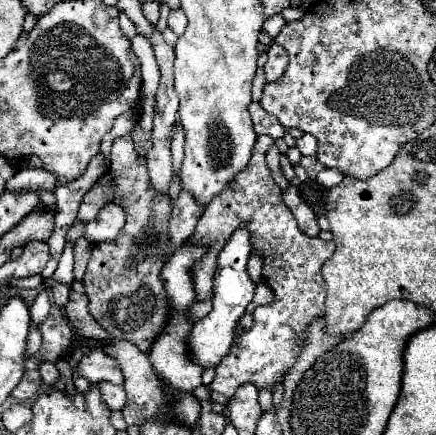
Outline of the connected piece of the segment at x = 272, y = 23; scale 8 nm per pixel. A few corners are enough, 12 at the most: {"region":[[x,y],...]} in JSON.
{"region":[[280,14],[264,22],[264,30],[274,40],[286,20]]}

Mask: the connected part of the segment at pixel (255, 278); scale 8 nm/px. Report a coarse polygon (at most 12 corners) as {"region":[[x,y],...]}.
{"region":[[252,256],[246,264],[252,284],[262,282],[260,266],[262,262],[258,256]]}

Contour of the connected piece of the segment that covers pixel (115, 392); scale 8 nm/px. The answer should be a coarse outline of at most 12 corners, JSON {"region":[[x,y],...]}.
{"region":[[100,384],[110,410],[122,410],[126,392],[122,386]]}

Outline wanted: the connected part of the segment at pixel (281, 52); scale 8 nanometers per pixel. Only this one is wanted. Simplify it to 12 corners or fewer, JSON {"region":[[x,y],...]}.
{"region":[[280,44],[268,48],[264,66],[266,82],[286,72],[288,54]]}

